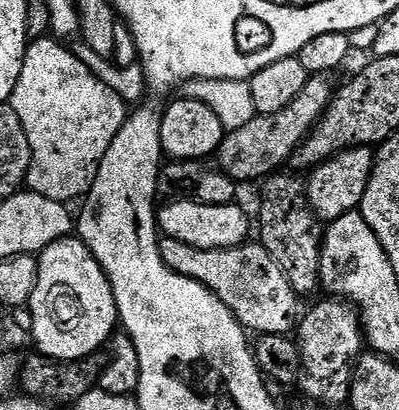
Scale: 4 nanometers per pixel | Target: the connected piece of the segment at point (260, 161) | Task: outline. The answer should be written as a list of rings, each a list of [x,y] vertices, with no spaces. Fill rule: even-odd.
[[[325,76],[310,77],[309,83],[303,88],[303,92],[299,92],[299,96],[295,96],[295,100],[291,100],[291,104],[287,104],[287,108],[279,108],[279,112],[271,112],[270,114],[258,114],[251,120],[251,124],[243,124],[243,128],[235,128],[228,131],[225,139],[221,141],[221,146],[217,149],[215,155],[216,165],[223,171],[228,178],[232,178],[238,184],[244,182],[260,183],[269,177],[270,174],[276,174],[282,169],[281,166],[292,157],[294,151],[300,146],[301,141],[312,132],[313,127],[325,114],[325,110],[329,107],[335,93],[334,83],[329,83],[330,79]]]

